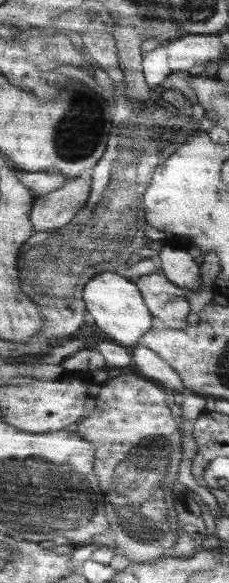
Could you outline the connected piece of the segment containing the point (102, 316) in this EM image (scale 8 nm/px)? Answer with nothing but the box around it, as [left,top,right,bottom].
[84,272,156,348]

